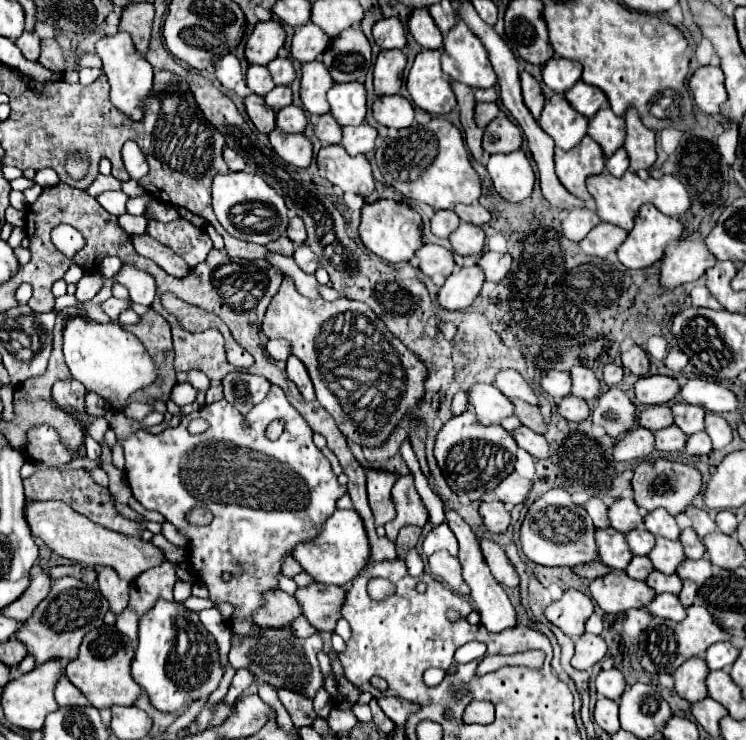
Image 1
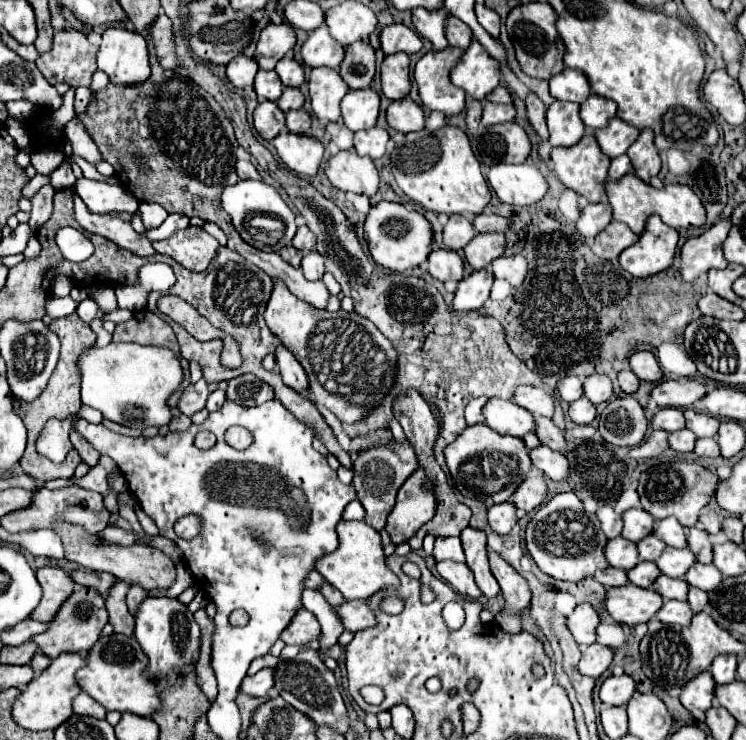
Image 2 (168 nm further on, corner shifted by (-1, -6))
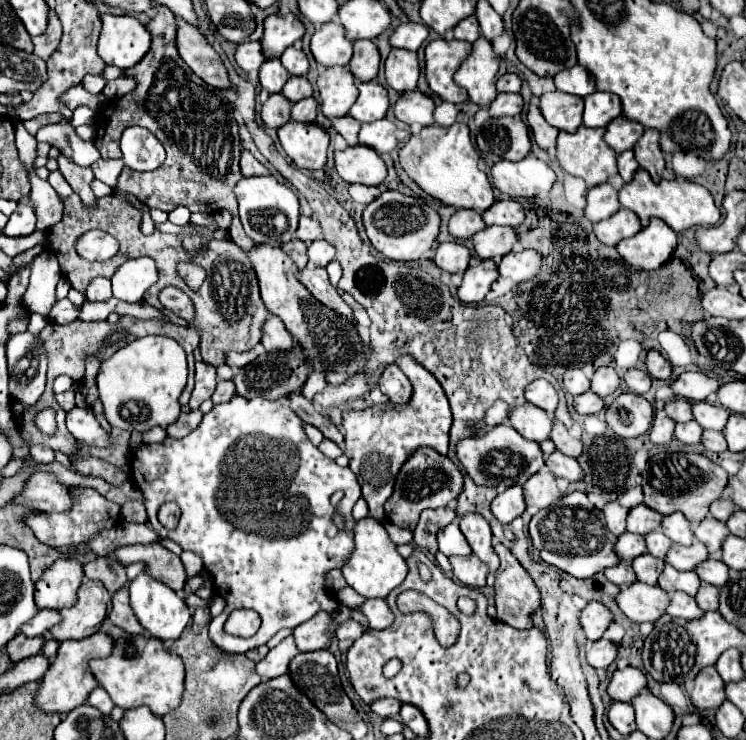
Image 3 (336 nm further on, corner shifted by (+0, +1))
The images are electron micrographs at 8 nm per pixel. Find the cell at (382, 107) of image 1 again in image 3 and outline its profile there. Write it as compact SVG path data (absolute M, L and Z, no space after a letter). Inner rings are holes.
M406 91L394 105L396 119L406 125L432 125L434 123L434 101L420 91Z

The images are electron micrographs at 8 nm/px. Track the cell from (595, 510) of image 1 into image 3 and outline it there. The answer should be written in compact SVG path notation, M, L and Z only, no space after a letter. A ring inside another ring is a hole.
M610 501L604 507L606 525L614 535L622 535L626 531L626 515L628 515L628 509L622 507L618 501Z

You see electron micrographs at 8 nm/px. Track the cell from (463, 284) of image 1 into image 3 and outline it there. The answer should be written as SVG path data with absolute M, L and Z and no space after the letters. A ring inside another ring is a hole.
M486 259L474 267L468 267L464 273L464 281L458 287L458 297L462 303L480 303L484 301L490 285L498 277L498 267L494 261Z

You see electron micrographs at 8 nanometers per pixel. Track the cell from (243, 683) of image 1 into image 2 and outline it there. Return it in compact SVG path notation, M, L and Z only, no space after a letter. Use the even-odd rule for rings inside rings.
M263 668L255 676L247 676L241 682L241 690L251 696L267 696L273 688L273 668Z

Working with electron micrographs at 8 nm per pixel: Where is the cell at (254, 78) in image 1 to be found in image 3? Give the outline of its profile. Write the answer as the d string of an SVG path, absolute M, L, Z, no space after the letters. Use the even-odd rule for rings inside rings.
M268 59L262 67L260 67L260 85L268 91L268 93L280 93L284 83L288 81L288 71L282 67L280 59Z

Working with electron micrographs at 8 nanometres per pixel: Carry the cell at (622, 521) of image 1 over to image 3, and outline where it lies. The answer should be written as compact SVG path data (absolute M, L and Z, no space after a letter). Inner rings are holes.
M636 505L628 513L626 529L632 533L638 533L638 535L646 535L646 533L658 529L660 521L662 521L660 513L652 511L648 505Z

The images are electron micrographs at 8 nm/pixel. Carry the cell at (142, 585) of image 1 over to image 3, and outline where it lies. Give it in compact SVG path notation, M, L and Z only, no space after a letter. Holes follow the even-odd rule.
M184 551L184 553L180 555L180 559L182 559L182 563L184 563L184 569L186 569L186 575L188 575L188 577L194 577L194 575L198 575L198 573L202 571L202 559L198 559L196 553Z

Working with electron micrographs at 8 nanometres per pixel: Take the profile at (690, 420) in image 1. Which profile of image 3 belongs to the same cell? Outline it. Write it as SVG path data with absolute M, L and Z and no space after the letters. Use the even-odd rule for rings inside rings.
M704 401L692 403L692 413L694 413L694 421L698 421L698 425L702 429L716 429L716 431L722 431L730 417L728 409L716 407L716 405L710 405Z

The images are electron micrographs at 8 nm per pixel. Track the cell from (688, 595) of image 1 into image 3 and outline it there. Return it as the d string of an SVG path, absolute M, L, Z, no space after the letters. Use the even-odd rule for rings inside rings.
M702 581L694 599L702 611L716 611L718 609L718 587Z

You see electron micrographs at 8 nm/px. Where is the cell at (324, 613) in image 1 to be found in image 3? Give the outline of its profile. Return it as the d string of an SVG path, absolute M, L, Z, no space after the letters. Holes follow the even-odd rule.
M366 599L360 605L360 611L366 617L370 629L384 629L394 621L394 615L384 599Z

